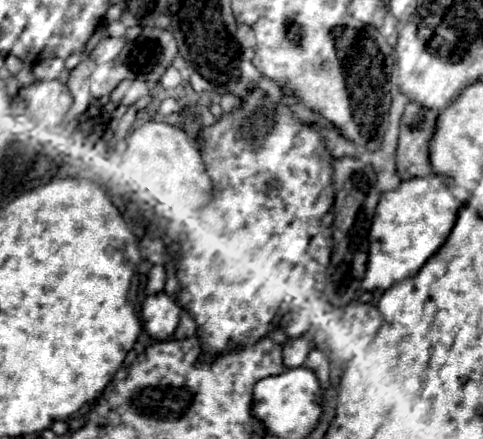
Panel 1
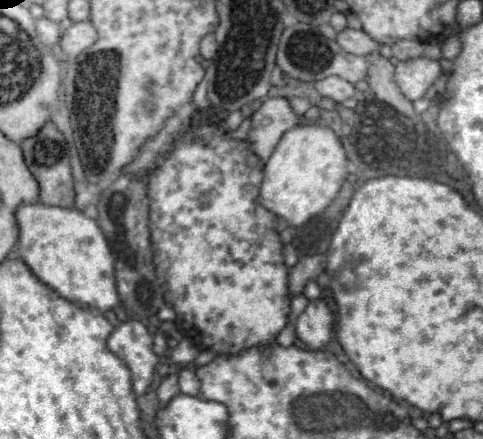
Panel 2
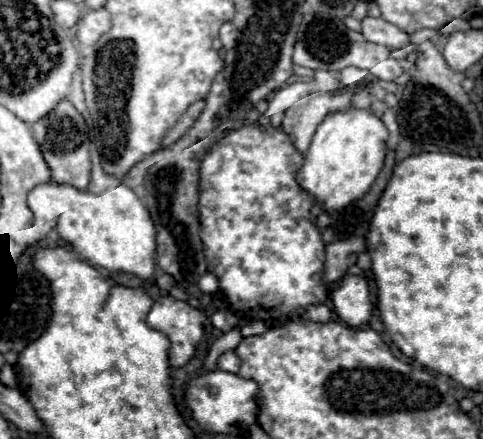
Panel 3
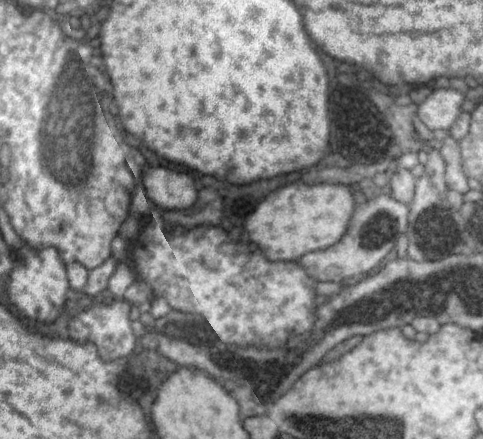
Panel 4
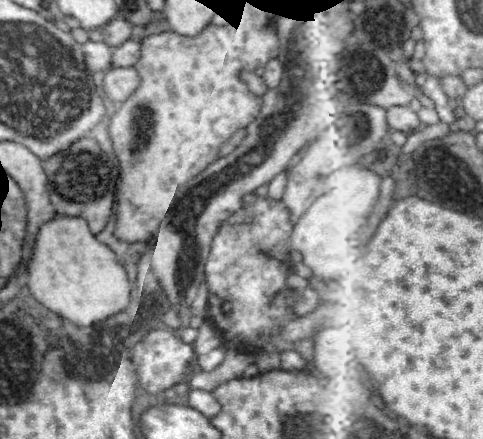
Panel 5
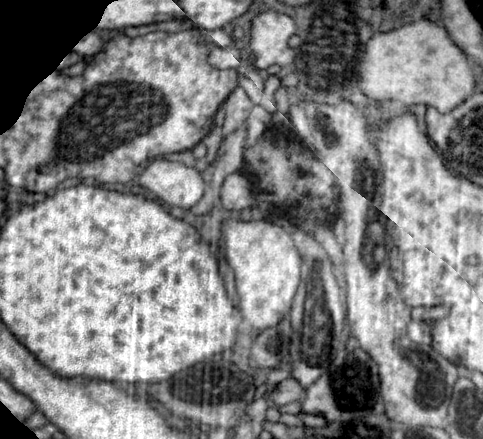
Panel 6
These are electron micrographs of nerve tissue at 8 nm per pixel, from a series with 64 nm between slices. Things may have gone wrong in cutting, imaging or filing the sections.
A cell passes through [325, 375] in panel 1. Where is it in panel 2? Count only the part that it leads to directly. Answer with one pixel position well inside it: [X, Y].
[169, 388]

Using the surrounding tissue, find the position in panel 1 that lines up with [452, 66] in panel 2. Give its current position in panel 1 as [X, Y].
[5, 91]

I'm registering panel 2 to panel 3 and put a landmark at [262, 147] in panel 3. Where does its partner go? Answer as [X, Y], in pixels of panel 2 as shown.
[219, 171]

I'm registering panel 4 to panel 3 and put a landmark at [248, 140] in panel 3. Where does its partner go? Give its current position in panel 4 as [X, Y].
[312, 313]

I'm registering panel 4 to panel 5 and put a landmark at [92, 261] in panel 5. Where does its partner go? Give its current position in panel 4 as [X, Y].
[217, 418]

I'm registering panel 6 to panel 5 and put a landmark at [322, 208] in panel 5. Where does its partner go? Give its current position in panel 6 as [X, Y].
[292, 276]

